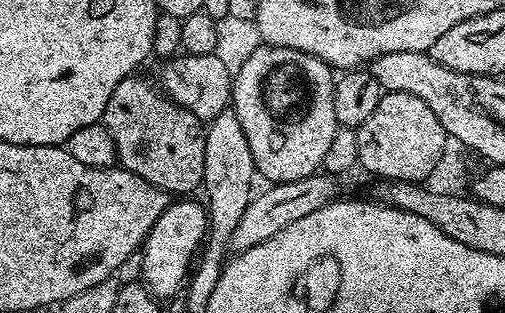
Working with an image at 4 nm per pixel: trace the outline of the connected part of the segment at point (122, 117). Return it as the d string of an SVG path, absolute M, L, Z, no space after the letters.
M139 77L121 80L121 84L113 88L113 96L109 96L109 104L101 119L102 125L107 127L107 131L113 136L113 142L117 144L118 165L141 176L141 180L149 180L149 184L167 191L168 195L190 195L187 194L190 190L198 191L203 185L206 142L204 119L193 116L193 112L181 108L173 99Z

